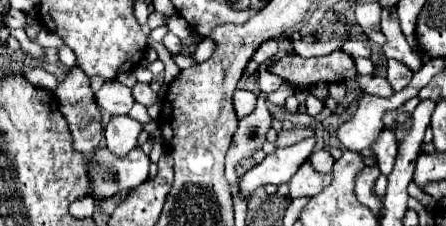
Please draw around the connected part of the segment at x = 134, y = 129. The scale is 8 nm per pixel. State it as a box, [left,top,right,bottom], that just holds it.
[105,117,141,157]

